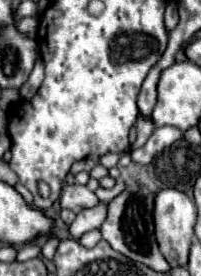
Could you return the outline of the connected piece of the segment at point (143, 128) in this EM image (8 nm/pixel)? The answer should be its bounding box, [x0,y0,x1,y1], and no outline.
[131,115,155,149]

